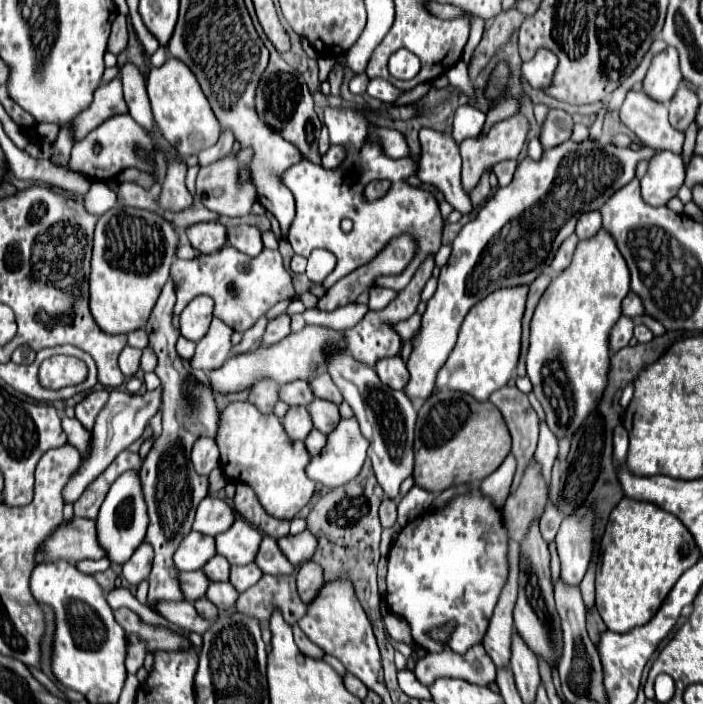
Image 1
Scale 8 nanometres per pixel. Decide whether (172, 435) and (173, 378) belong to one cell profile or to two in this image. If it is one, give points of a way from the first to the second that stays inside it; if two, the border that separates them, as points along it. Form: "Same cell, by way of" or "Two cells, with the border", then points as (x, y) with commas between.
Same cell, by way of (172, 407)

